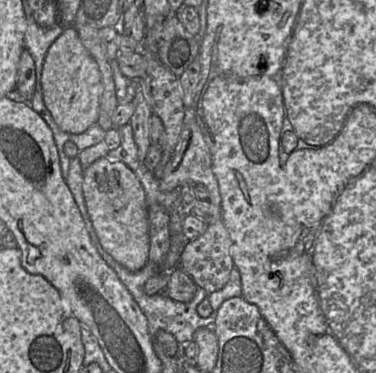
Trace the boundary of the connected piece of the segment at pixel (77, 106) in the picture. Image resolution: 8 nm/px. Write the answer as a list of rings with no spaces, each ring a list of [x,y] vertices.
[[[73,26],[66,27],[48,49],[41,84],[45,106],[62,131],[81,134],[97,124],[103,91],[101,73],[97,62],[85,48]]]

